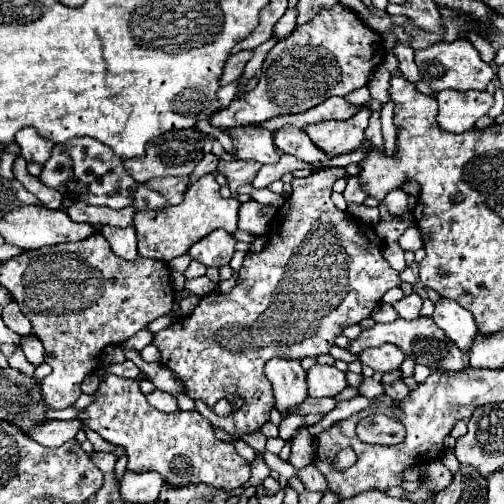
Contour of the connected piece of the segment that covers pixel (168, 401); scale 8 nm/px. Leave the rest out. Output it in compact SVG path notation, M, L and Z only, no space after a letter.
M154 390L154 392L150 392L146 398L148 398L150 406L154 406L156 410L162 410L162 412L174 412L174 410L176 410L176 400L174 400L174 396L168 394L168 392Z

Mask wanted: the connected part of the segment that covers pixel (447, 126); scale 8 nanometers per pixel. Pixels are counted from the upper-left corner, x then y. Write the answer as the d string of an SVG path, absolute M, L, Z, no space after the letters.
M444 90L436 94L438 100L438 126L444 132L466 132L474 126L474 122L492 108L494 96L488 92L468 90Z

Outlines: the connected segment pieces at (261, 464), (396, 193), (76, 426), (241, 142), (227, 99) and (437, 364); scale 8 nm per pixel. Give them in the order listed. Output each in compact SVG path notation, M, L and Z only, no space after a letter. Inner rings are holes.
M256 456L254 462L250 462L250 464L252 464L252 476L246 482L246 486L260 486L262 480L270 474L270 468L266 466L266 462L264 462L262 456Z
M400 188L392 190L392 192L384 198L384 202L386 202L386 206L388 206L388 210L390 210L392 216L400 216L400 214L404 214L404 212L410 212L408 196L406 196Z
M56 420L56 422L44 422L44 424L38 424L34 426L32 430L28 430L26 434L42 444L42 446L50 446L50 448L58 448L62 446L64 442L68 440L74 440L76 432L82 428L82 422L80 420L68 420L68 422L62 422L62 420Z
M240 126L226 132L234 142L232 148L236 160L256 160L260 164L276 164L280 160L270 130L258 126Z
M238 80L232 82L232 84L226 84L218 90L218 98L220 98L220 104L226 108L232 100L234 100L234 94L236 94L236 86L238 86Z
M398 318L396 322L390 322L390 324L374 324L372 328L362 330L360 336L346 346L346 350L352 352L352 354L358 354L362 348L382 346L386 342L400 346L404 354L412 356L418 364L426 364L430 370L434 370L434 368L462 370L464 368L464 360L462 360L464 352L456 344L450 344L450 340L446 340L446 334L436 328L432 318L416 318L416 320L410 320L410 322Z

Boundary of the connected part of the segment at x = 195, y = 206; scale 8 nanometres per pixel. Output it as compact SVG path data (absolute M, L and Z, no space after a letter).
M212 174L202 176L198 182L194 182L182 204L166 208L166 212L136 212L134 214L134 228L138 236L138 254L152 260L170 262L176 256L182 256L188 252L192 244L202 240L212 230L224 228L226 232L236 232L238 222L238 208L240 202L236 198L222 198L220 196L220 184L214 180Z

